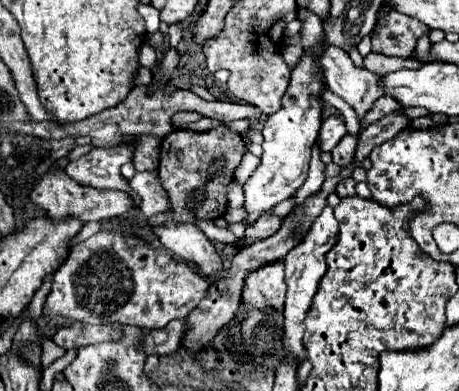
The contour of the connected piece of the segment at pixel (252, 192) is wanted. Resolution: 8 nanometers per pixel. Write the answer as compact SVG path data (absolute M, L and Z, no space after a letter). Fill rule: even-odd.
M314 46L308 52L302 54L300 62L292 70L290 84L286 94L282 96L282 108L268 116L262 128L262 156L260 166L254 170L254 174L244 184L244 208L246 216L242 220L244 226L254 224L264 212L272 210L278 202L290 198L300 184L304 184L308 176L308 162L310 154L318 136L318 130L322 126L322 92L326 90L324 74L320 70L318 58L322 56L324 48Z

